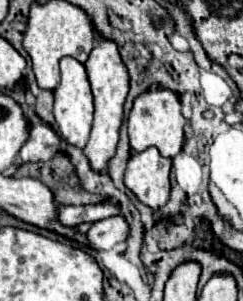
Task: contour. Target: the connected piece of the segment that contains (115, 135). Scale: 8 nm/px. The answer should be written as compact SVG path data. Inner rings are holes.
M97 34L97 46L91 50L91 54L85 62L85 68L87 68L91 92L95 98L95 120L93 120L91 138L89 138L87 146L83 148L83 152L89 158L91 168L95 168L99 172L107 172L107 162L115 154L117 140L119 140L119 128L123 122L123 104L125 104L127 92L129 92L129 72L121 60L117 42L111 38L105 38L101 34Z

